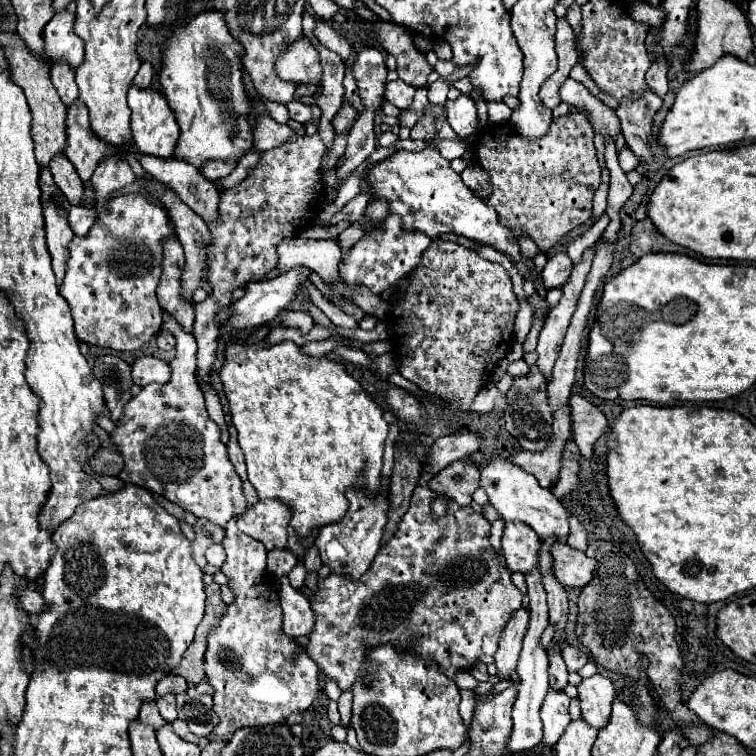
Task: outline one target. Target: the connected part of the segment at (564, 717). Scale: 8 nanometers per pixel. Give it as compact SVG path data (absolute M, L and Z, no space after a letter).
M549 690L541 706L541 720L543 720L543 742L545 746L553 746L559 736L565 732L567 724L571 722L569 716L569 696L563 690Z

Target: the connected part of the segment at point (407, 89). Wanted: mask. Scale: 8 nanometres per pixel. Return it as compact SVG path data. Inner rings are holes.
M395 80L387 84L387 100L391 104L395 104L397 108L407 108L413 102L417 88L413 88L411 84L403 82L403 80Z

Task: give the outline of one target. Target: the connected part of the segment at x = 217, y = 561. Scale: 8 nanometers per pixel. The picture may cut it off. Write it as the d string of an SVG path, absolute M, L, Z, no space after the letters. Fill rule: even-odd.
M211 546L207 552L205 552L205 558L207 558L207 564L215 566L215 568L221 568L223 562L225 562L225 550L223 546Z

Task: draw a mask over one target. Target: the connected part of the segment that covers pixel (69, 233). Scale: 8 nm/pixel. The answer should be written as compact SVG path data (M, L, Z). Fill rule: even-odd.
M41 168L39 176L41 186L41 202L43 202L43 216L45 216L45 232L47 232L47 246L53 258L53 272L57 276L57 286L63 284L65 268L67 268L67 246L73 240L73 230L67 220L67 212L71 204L67 204L67 198L55 184L51 172L47 168Z

